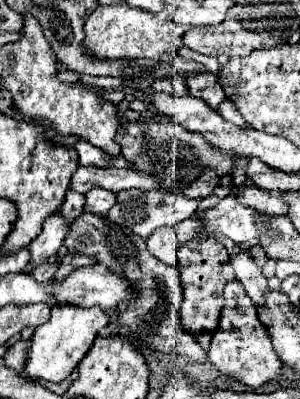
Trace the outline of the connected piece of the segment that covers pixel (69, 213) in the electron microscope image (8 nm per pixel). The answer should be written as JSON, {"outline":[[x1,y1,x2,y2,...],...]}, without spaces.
{"outline":[[68,190,66,200,64,200,62,208,60,208,60,216,64,218,64,222,66,222,66,224,70,224,70,222,72,222,72,220,74,220,74,218,80,214,82,204,84,204,84,196]]}

